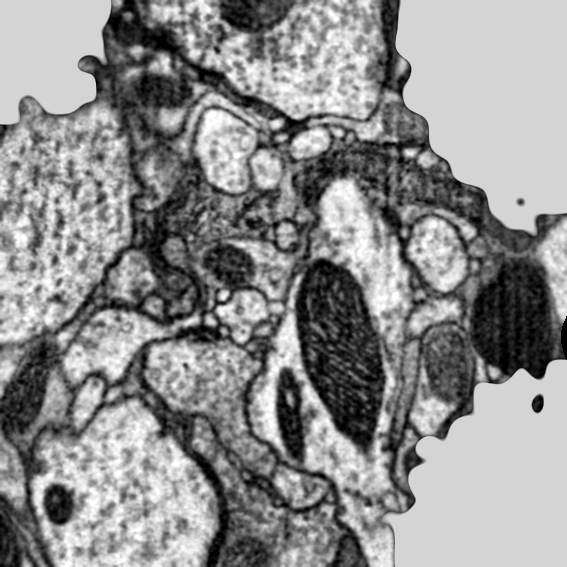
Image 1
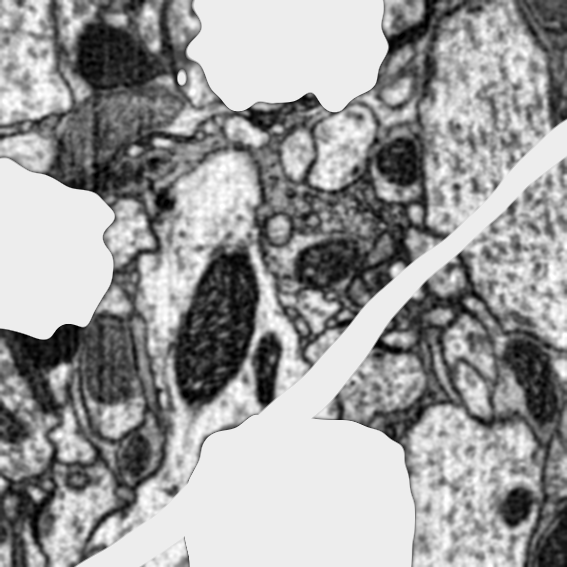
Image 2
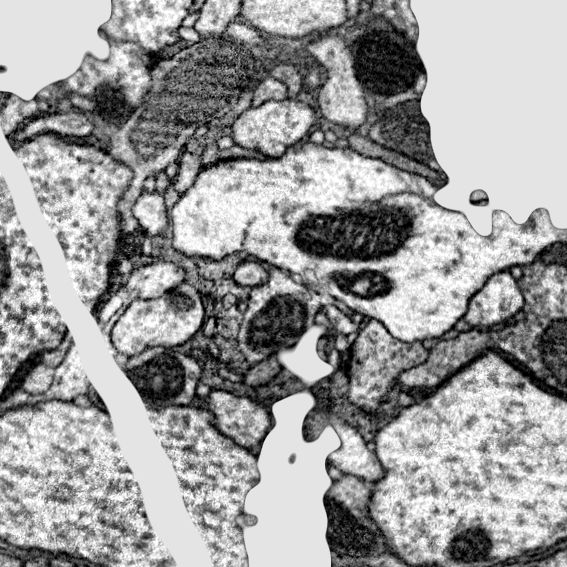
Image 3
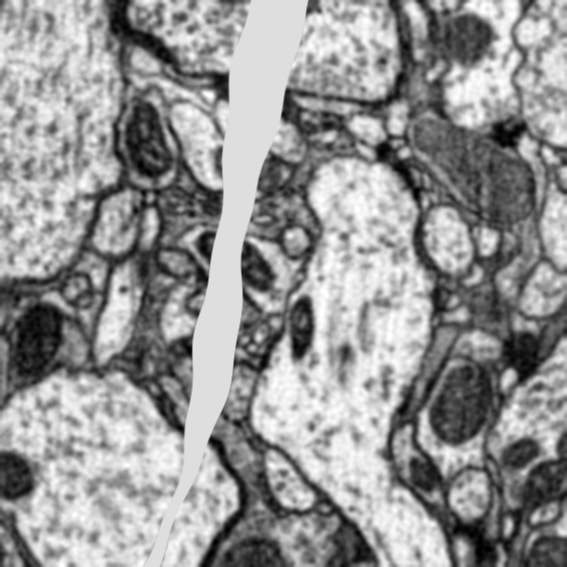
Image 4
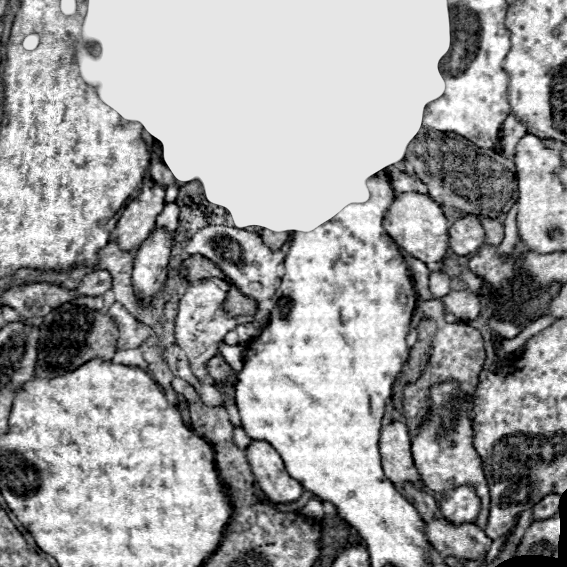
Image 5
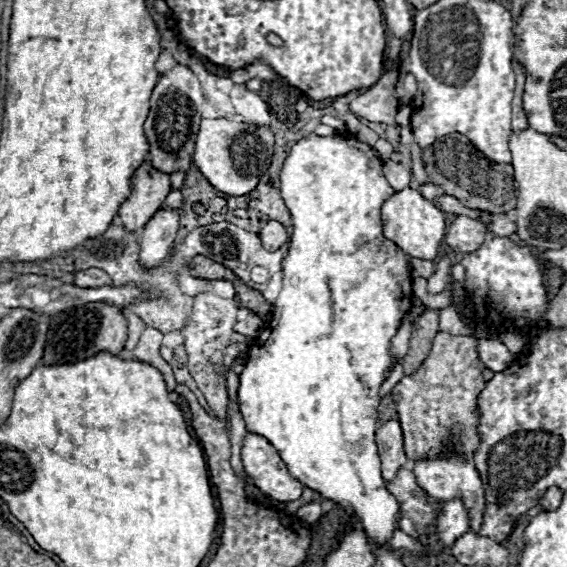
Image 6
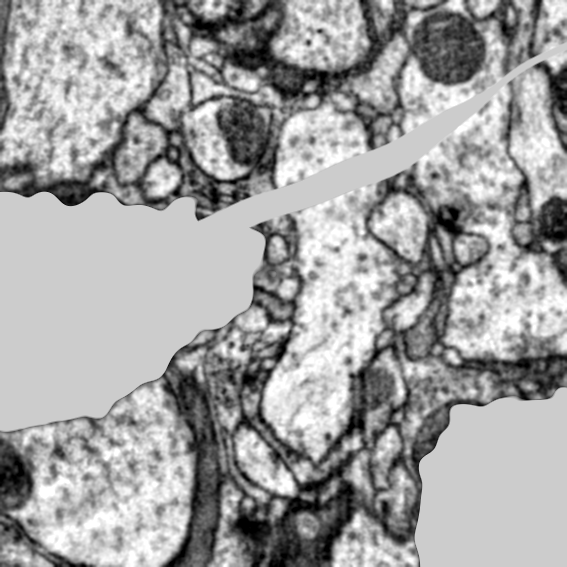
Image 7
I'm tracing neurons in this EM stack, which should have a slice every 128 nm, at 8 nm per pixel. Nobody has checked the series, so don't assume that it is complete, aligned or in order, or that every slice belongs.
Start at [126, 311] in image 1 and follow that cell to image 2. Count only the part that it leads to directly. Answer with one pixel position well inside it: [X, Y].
[467, 340]

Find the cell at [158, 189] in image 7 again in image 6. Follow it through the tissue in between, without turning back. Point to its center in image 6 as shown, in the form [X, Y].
[158, 236]

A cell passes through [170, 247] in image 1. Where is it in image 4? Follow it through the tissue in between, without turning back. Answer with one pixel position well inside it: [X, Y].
[176, 263]

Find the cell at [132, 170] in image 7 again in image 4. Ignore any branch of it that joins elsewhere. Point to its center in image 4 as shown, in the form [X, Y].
[114, 233]

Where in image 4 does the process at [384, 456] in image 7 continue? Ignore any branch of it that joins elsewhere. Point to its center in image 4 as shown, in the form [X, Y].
[415, 470]

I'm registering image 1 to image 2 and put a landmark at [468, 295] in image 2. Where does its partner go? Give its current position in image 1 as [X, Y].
[107, 284]

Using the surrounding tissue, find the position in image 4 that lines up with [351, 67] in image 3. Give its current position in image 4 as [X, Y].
[522, 313]

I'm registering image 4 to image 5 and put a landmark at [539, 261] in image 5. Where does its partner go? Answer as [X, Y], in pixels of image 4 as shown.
[561, 267]

